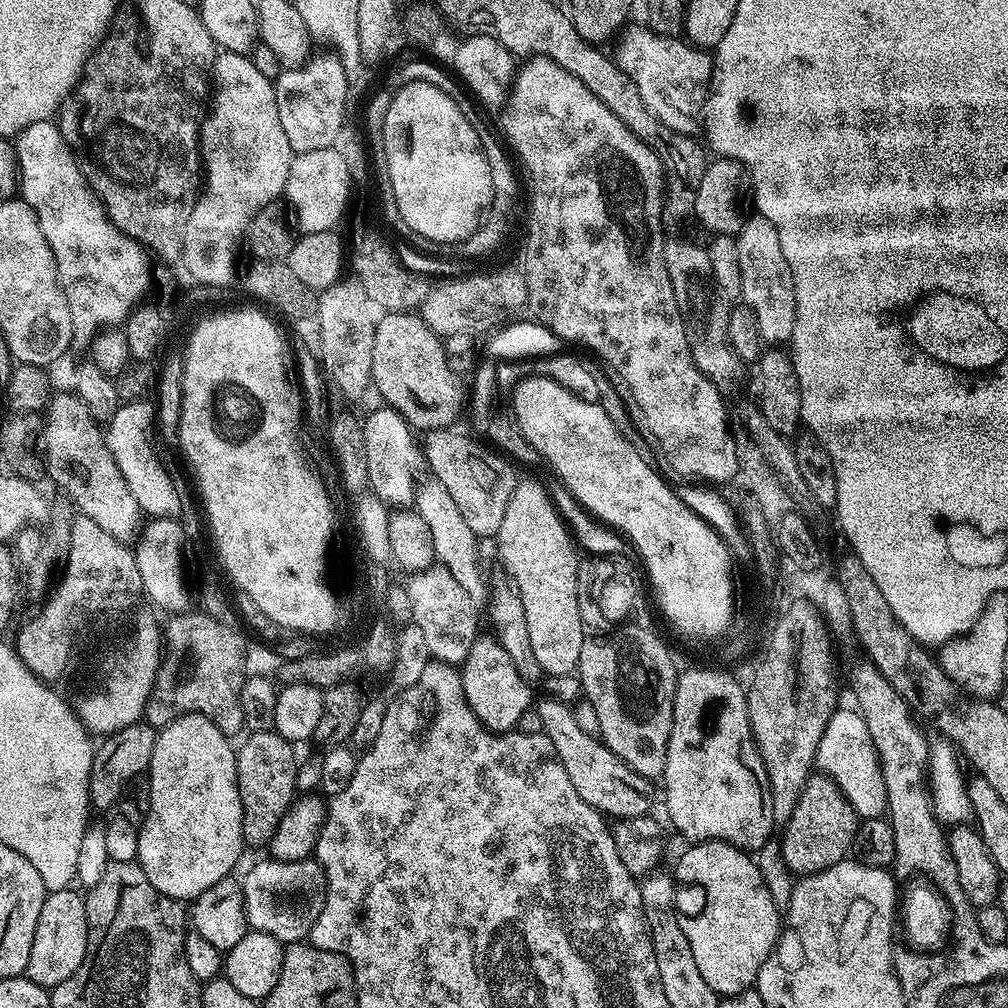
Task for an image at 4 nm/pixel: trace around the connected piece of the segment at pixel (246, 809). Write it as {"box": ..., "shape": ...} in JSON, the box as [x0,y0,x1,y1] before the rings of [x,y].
{"box":[236,730,298,846],"shape":[[[274,730],[253,732],[245,737],[236,748],[238,790],[242,798],[242,834],[245,845],[266,846],[274,838],[274,830],[278,830],[278,822],[282,822],[282,814],[286,814],[286,810],[298,795],[297,749]]]}

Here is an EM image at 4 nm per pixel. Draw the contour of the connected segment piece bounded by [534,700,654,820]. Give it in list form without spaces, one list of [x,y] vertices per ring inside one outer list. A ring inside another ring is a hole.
[[[544,700],[535,705],[534,713],[540,719],[539,731],[544,733],[550,742],[554,742],[554,750],[566,770],[570,774],[570,783],[578,790],[578,798],[586,802],[597,812],[608,818],[625,820],[649,815],[652,809],[653,781],[647,780],[642,774],[622,762],[618,754],[614,754],[593,733],[582,730],[578,726],[573,709],[559,704],[556,700]],[[612,816],[612,817],[611,817]]]

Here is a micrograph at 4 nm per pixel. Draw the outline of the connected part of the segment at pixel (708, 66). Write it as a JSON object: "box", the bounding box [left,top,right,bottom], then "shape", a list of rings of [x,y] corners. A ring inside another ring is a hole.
{"box":[614,25,713,135],"shape":[[[629,25],[614,51],[619,69],[634,82],[647,108],[676,133],[695,135],[711,89],[713,57],[681,37],[659,36],[651,28]]]}

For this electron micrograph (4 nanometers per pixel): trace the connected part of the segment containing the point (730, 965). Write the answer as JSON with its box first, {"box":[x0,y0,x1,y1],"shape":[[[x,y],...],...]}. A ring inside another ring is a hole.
{"box":[674,840,782,997],"shape":[[[701,840],[677,858],[674,876],[681,885],[693,884],[704,891],[704,909],[697,916],[681,915],[680,925],[706,986],[719,997],[753,987],[782,931],[781,909],[771,898],[755,859],[733,844]]]}

